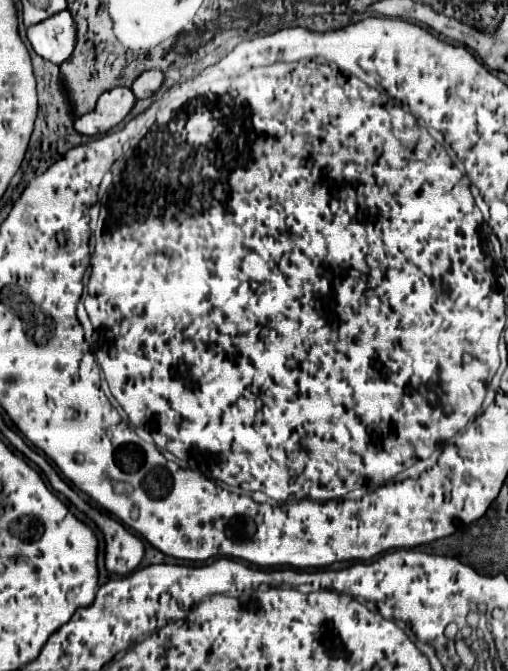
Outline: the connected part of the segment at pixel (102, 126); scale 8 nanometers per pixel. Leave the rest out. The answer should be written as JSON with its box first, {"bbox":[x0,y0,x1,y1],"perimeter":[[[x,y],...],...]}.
{"bbox":[75,87,135,135],"perimeter":[[[115,87],[99,97],[97,107],[75,121],[81,135],[101,135],[119,125],[135,105],[135,95],[129,87]]]}

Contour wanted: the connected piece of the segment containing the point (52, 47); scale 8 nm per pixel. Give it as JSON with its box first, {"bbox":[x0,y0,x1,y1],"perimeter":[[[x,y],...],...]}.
{"bbox":[27,11,77,65],"perimeter":[[[61,11],[59,15],[47,19],[47,23],[29,27],[27,37],[37,55],[61,65],[71,57],[77,45],[77,25],[69,11]]]}

